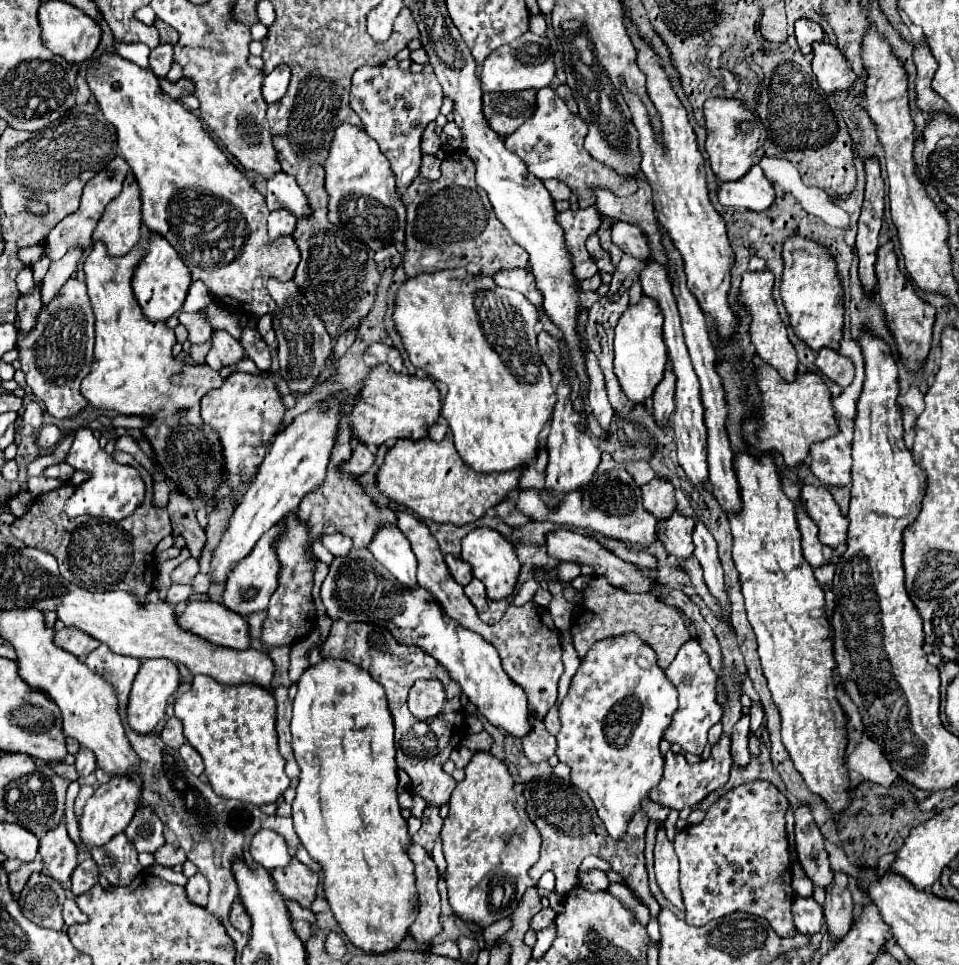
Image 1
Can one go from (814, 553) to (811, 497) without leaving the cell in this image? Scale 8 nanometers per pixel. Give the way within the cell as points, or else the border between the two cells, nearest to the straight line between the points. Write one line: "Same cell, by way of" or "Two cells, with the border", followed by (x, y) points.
Two cells, with the border (798, 501), (802, 504), (809, 518), (818, 526), (819, 540), (835, 550)

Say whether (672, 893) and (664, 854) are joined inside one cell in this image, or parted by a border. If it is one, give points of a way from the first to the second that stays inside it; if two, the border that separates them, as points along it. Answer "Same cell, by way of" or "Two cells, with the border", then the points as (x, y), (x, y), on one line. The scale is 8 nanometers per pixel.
Same cell, by way of (664, 874)

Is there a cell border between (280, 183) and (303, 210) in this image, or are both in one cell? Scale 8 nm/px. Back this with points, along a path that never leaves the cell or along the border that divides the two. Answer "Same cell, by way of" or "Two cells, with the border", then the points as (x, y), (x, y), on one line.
Same cell, by way of (291, 198)

